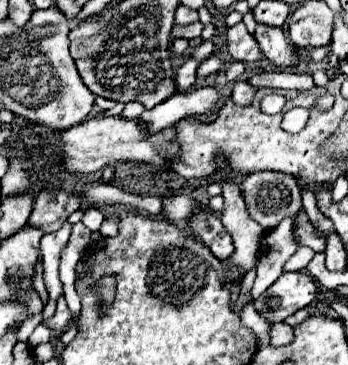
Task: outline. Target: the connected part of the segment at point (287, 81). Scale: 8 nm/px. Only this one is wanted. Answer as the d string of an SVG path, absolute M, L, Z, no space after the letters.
M271 71L253 75L249 81L253 87L271 87L271 89L311 89L313 77L307 73L291 73L291 71Z

